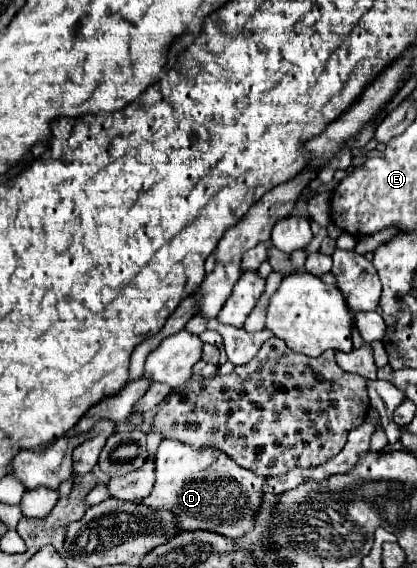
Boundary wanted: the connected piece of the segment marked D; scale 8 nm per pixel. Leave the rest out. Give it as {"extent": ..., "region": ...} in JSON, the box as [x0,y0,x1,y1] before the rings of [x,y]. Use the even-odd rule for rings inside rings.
{"extent":[143,438,265,538],"region":[[[165,438],[157,448],[155,488],[143,504],[167,508],[177,516],[181,530],[209,530],[227,538],[239,538],[253,530],[253,516],[261,506],[265,478],[235,464],[223,450],[193,450],[183,442]]]}

